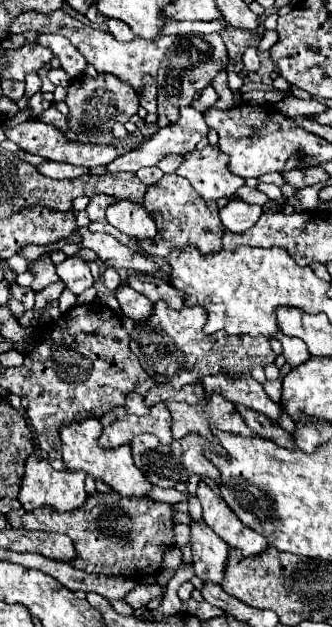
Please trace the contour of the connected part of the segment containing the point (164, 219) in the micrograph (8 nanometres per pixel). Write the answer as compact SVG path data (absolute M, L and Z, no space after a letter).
M164 175L156 185L152 185L146 191L144 207L158 227L158 235L154 237L154 241L142 241L146 253L168 259L168 255L172 255L174 251L184 251L190 245L196 247L202 255L214 255L222 249L224 225L218 217L216 201L204 201L180 175Z

